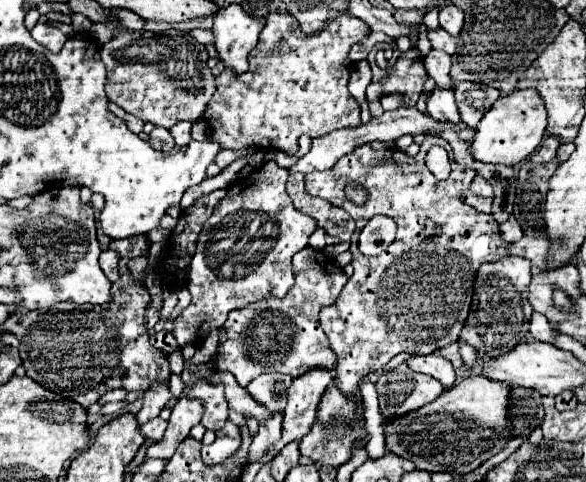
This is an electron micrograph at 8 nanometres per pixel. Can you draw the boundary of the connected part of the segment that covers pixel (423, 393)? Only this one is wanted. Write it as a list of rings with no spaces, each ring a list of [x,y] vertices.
[[[406,364],[396,370],[382,372],[376,382],[376,390],[384,418],[394,418],[394,414],[416,410],[436,400],[444,392],[442,384],[436,378],[412,372],[410,368],[406,368]]]

